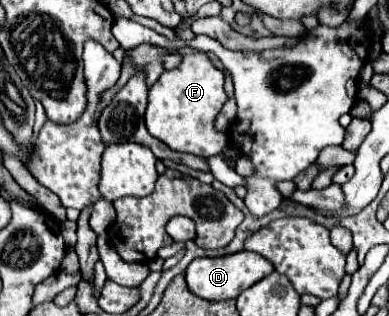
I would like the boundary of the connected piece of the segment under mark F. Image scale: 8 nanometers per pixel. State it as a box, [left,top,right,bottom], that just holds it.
[144,53,228,157]

